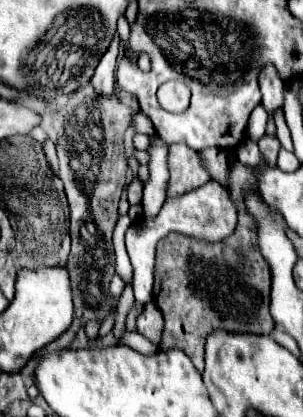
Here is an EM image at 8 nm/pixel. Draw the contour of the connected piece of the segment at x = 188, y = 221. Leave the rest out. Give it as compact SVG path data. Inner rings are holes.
M204 184L188 194L170 198L164 202L162 210L152 220L138 220L126 232L126 250L134 268L134 298L138 304L146 304L152 300L152 284L154 284L154 260L156 260L156 244L160 238L170 234L172 230L180 230L180 234L190 236L198 242L220 242L228 238L236 228L236 208L228 198L226 190L216 184Z

